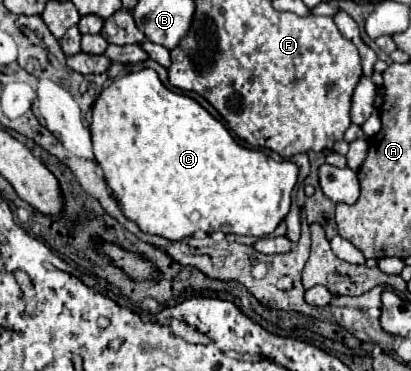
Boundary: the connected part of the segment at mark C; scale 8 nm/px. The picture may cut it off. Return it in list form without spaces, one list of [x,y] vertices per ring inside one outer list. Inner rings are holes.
[[[143,68],[139,72],[131,72],[131,74],[125,74],[125,76],[119,76],[111,82],[109,88],[105,88],[97,102],[93,104],[93,110],[91,110],[91,136],[93,136],[93,152],[95,152],[95,160],[99,162],[103,174],[105,174],[105,180],[107,180],[107,186],[113,190],[113,196],[115,200],[119,202],[125,218],[129,218],[131,222],[135,222],[143,232],[149,232],[149,234],[159,234],[159,236],[165,236],[169,240],[183,240],[187,236],[193,236],[197,230],[203,230],[207,234],[217,232],[227,232],[227,234],[241,234],[241,236],[257,236],[257,238],[263,238],[267,234],[271,234],[279,222],[287,216],[289,208],[291,208],[291,190],[297,182],[297,176],[299,176],[299,168],[297,164],[293,162],[275,162],[273,158],[265,156],[261,150],[249,150],[249,148],[243,148],[239,146],[229,130],[219,122],[215,120],[203,106],[199,106],[193,98],[189,96],[183,96],[183,94],[175,94],[171,92],[169,88],[165,88],[157,76],[155,70],[151,68]]]

